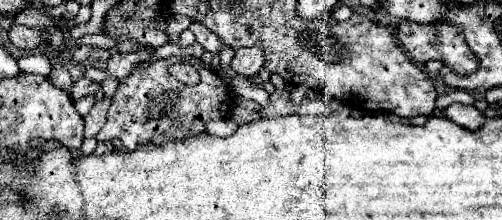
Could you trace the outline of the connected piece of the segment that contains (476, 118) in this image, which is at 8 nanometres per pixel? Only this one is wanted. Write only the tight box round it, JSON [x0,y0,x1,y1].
[444,104,486,130]

